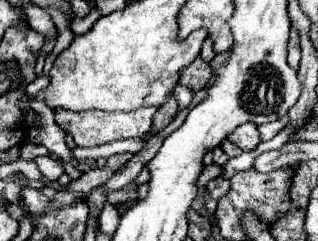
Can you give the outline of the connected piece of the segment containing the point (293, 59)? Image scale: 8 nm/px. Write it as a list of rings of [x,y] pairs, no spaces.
[[[291,29],[291,37],[289,37],[289,55],[287,55],[287,63],[291,65],[291,69],[299,71],[299,59],[301,59],[301,51],[299,51],[299,35],[295,29]]]

